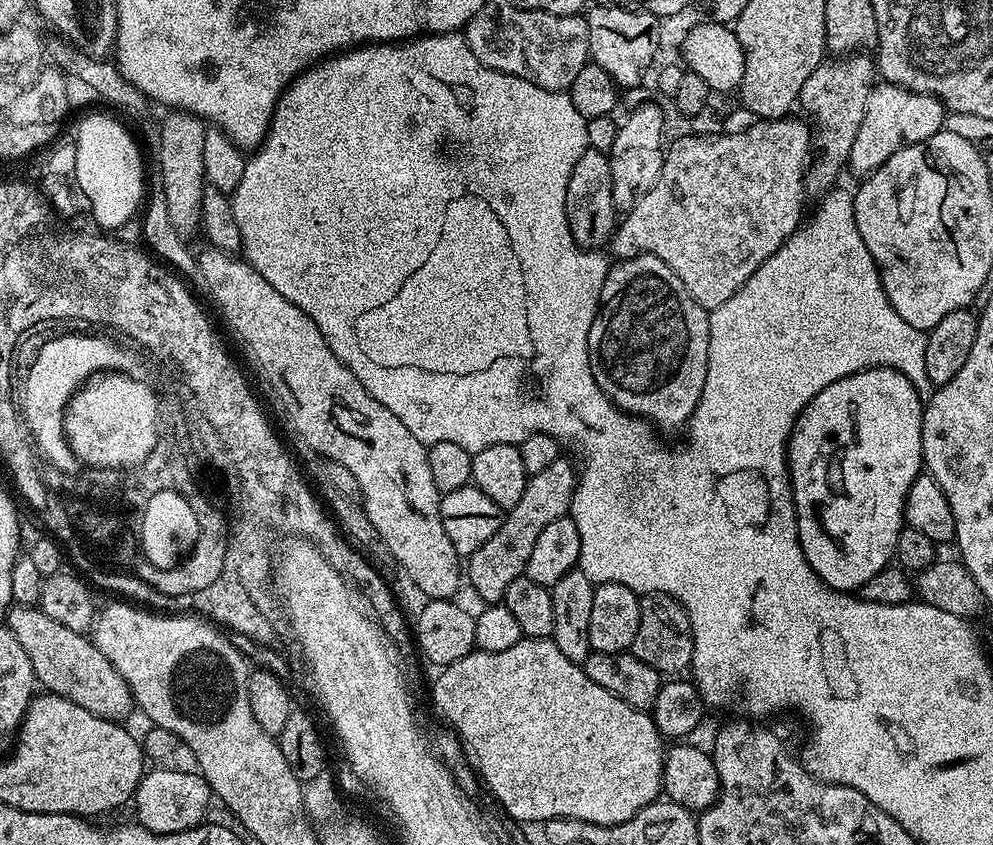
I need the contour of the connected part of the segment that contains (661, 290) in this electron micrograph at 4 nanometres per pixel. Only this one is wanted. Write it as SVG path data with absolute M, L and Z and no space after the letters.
M642 252L615 263L608 269L600 291L600 309L590 326L588 361L594 378L620 411L647 420L657 429L683 429L698 406L706 382L709 313L690 298L678 274L662 258Z

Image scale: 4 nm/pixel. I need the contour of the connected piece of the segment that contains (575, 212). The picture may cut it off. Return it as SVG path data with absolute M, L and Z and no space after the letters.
M587 147L582 158L574 162L574 170L570 170L570 182L566 186L566 222L574 242L585 250L603 249L603 244L605 247L611 241L618 227L618 209L614 206L612 167L608 153Z

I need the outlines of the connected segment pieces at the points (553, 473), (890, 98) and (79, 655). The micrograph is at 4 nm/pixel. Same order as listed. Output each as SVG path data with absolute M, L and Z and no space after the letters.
M556 459L541 473L529 475L528 484L522 490L522 498L513 508L507 509L500 521L500 529L467 557L467 583L468 580L472 583L473 590L484 599L485 605L503 601L506 586L510 586L514 578L524 575L524 567L530 558L530 550L534 550L534 542L538 542L538 534L542 534L550 522L569 515L578 472L564 460Z
M887 82L877 83L866 98L861 126L846 163L847 171L852 171L856 178L867 176L875 168L882 166L882 162L886 162L886 158L890 158L890 154L894 154L899 148L922 142L941 131L945 117L945 106L936 96L911 92L908 88Z
M13 605L6 617L6 626L18 638L35 668L37 681L49 693L65 697L75 705L82 706L104 720L127 721L135 703L128 683L117 672L108 658L98 650L95 641L85 633L70 630L60 622L55 622L39 607Z

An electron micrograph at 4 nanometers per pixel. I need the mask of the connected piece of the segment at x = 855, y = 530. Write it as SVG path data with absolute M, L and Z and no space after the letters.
M864 368L830 382L800 411L788 437L786 459L796 507L796 529L810 566L830 588L859 590L893 563L904 523L904 503L924 463L922 422L925 401L897 368Z

